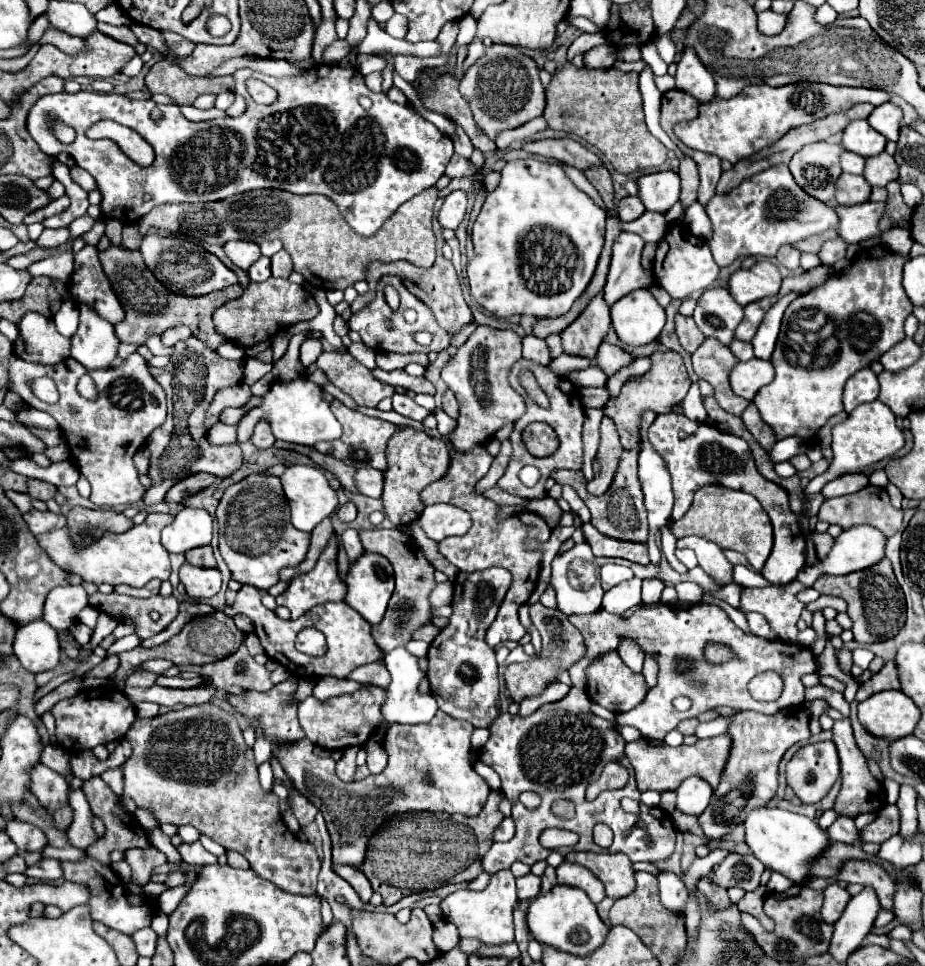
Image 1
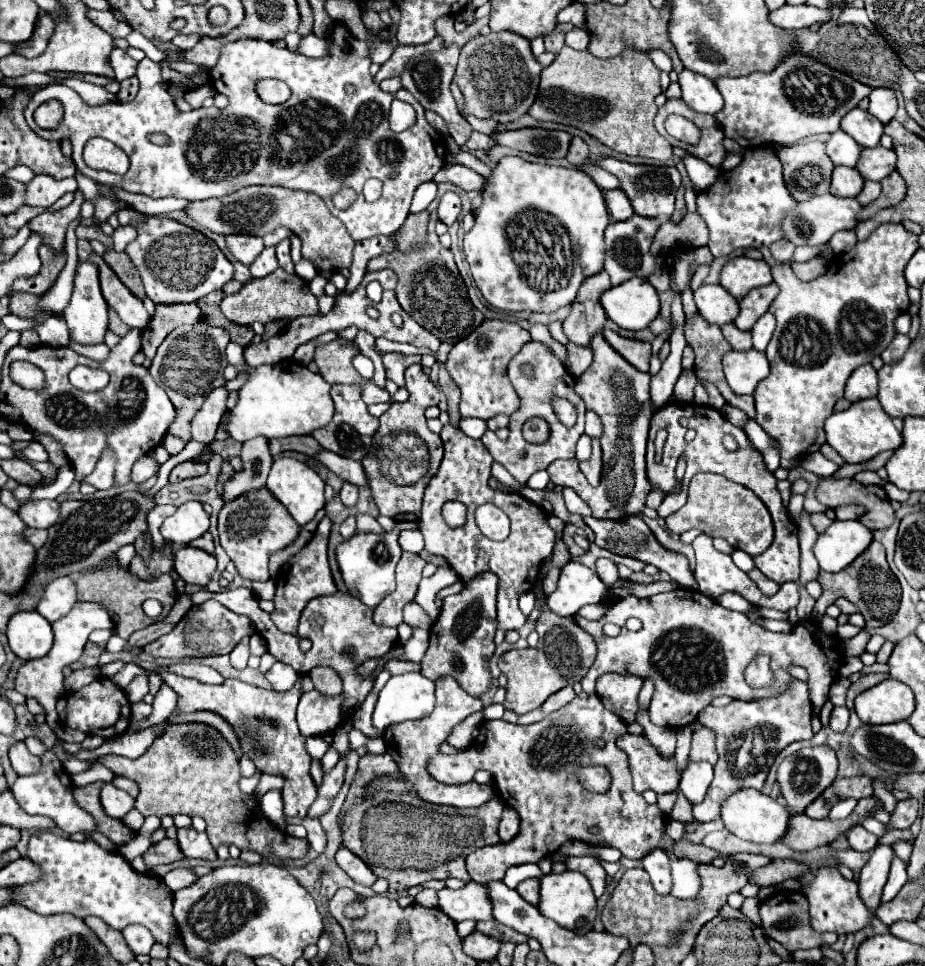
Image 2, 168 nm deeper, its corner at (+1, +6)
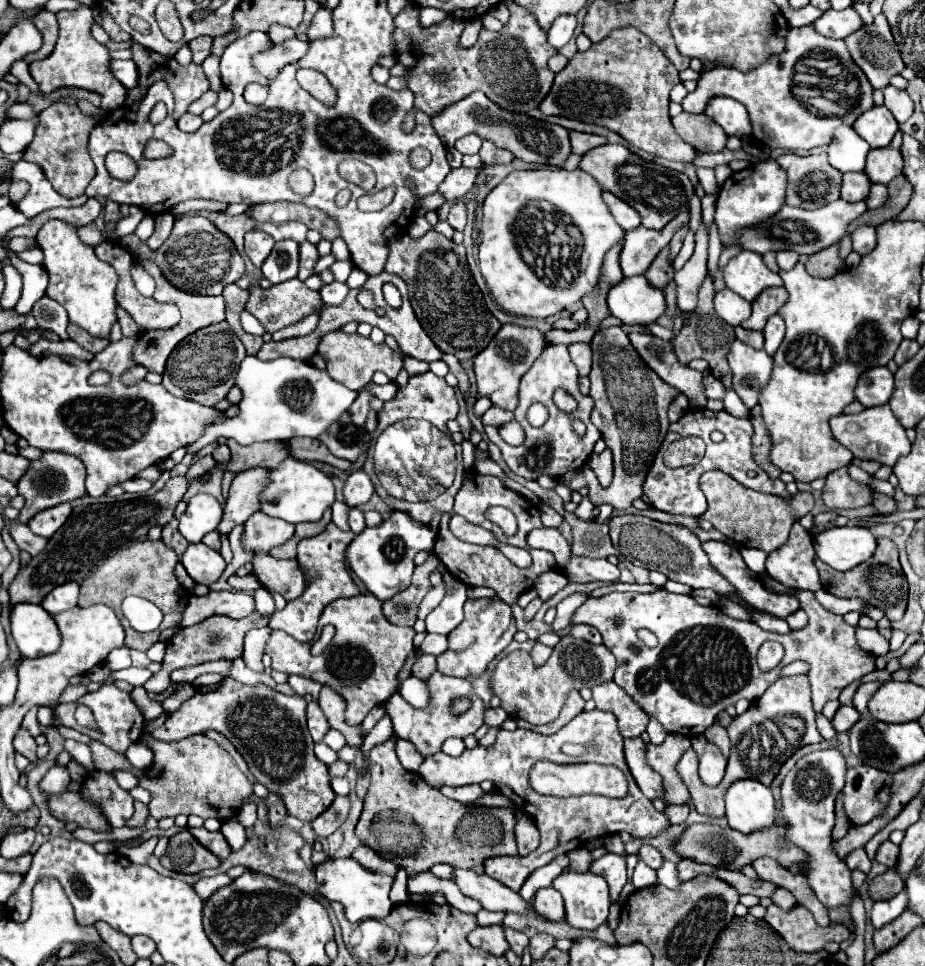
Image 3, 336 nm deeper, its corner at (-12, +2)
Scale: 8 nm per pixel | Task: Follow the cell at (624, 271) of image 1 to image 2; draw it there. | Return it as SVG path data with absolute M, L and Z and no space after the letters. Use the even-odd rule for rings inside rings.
M632 216L624 222L612 222L606 232L604 232L604 240L606 240L606 256L604 256L604 270L610 274L612 286L622 284L624 280L630 280L634 276L648 276L648 272L652 272L654 268L654 258L650 256L650 244L652 238L656 234L656 230L660 228L660 220L658 218L640 218L640 216Z

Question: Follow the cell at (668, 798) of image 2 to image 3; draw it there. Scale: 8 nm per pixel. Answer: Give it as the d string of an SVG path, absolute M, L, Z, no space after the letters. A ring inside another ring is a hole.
M667 804L665 814L673 824L683 824L689 816L689 806L687 804Z

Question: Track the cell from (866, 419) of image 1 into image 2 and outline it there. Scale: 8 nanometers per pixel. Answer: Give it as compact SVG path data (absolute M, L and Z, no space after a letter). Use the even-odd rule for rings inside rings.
M878 398L860 400L860 402L854 402L844 412L834 412L832 416L826 418L824 430L826 430L828 444L832 448L836 448L836 452L840 452L840 456L848 464L866 462L866 460L874 458L876 454L880 454L884 450L896 450L902 444L900 432L894 428L892 418L882 410Z

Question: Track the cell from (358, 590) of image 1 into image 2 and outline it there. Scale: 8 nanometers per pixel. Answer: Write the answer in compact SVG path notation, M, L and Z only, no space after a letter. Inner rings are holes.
M396 522L396 528L390 532L382 532L382 534L356 532L352 538L344 540L336 548L338 566L340 566L340 572L342 572L344 582L348 586L348 592L352 596L362 600L366 606L376 608L384 600L384 596L388 596L396 588L394 570L396 570L396 564L402 554L402 548L398 544L398 536L402 530L414 530L416 526L418 526L418 522Z

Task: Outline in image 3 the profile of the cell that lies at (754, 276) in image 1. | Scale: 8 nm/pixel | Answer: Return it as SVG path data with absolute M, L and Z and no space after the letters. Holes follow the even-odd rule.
M739 252L725 268L723 272L725 284L729 290L745 298L747 302L753 302L765 288L771 286L783 286L783 280L779 274L771 272L761 254L757 252Z

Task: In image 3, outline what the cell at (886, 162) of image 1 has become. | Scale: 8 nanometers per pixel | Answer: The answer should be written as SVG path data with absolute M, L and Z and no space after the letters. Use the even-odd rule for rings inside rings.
M893 148L869 150L865 174L869 176L871 182L889 184L901 172L903 172L903 156L899 150L893 150Z

